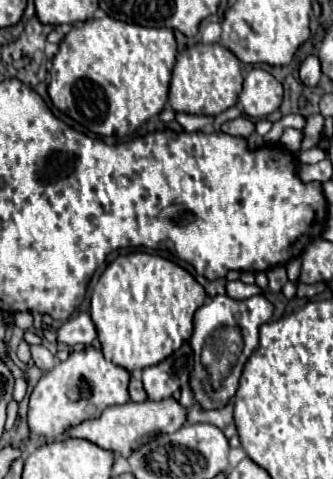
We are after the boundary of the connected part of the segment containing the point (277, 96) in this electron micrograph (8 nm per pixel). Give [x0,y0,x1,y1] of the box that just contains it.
[239,69,283,119]

